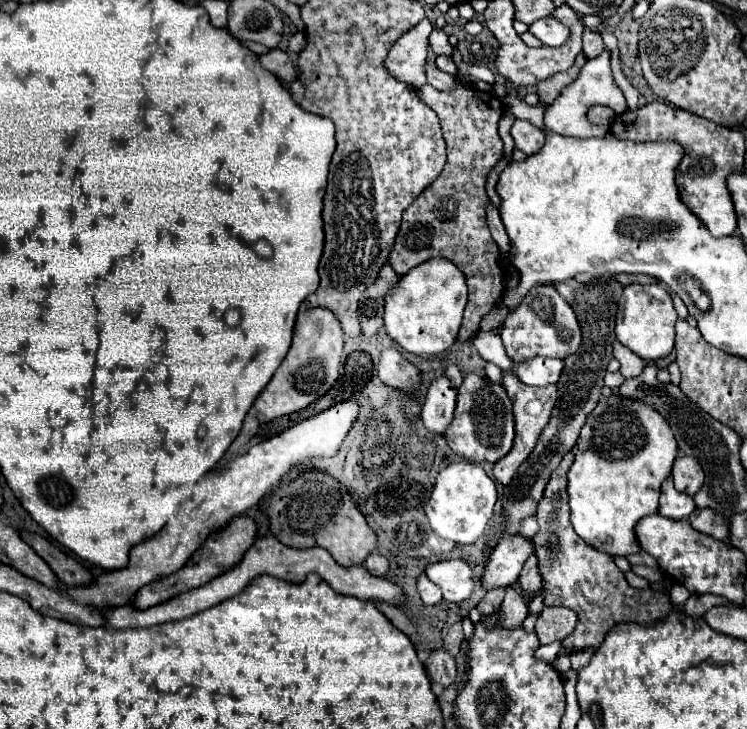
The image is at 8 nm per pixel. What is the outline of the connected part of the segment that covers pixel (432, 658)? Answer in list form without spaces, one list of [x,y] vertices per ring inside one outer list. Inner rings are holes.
[[[432,650],[426,660],[426,670],[432,682],[450,686],[456,678],[456,662],[446,650]]]

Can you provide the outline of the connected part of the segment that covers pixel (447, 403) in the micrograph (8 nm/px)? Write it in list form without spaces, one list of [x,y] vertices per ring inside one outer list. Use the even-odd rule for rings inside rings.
[[[438,374],[430,382],[422,406],[422,422],[428,430],[436,434],[444,434],[454,414],[456,392],[458,392],[456,386],[444,374]]]

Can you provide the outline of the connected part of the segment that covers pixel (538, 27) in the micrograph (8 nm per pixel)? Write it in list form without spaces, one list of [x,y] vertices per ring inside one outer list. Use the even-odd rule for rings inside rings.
[[[542,18],[530,24],[530,32],[546,46],[562,46],[570,40],[570,28],[554,18]]]

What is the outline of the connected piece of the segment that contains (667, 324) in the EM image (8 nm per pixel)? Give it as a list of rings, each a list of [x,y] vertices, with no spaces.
[[[632,284],[624,288],[624,294],[618,302],[618,318],[616,318],[616,338],[638,354],[642,360],[654,362],[658,358],[666,358],[674,348],[674,326],[678,322],[678,314],[672,304],[672,296],[660,284]]]

